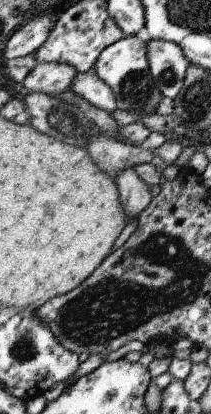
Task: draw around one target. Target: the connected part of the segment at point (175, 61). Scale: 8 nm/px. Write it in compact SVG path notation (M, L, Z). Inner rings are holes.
M150 39L146 48L151 76L159 85L162 96L174 99L183 86L190 65L183 49L175 42L163 39Z

